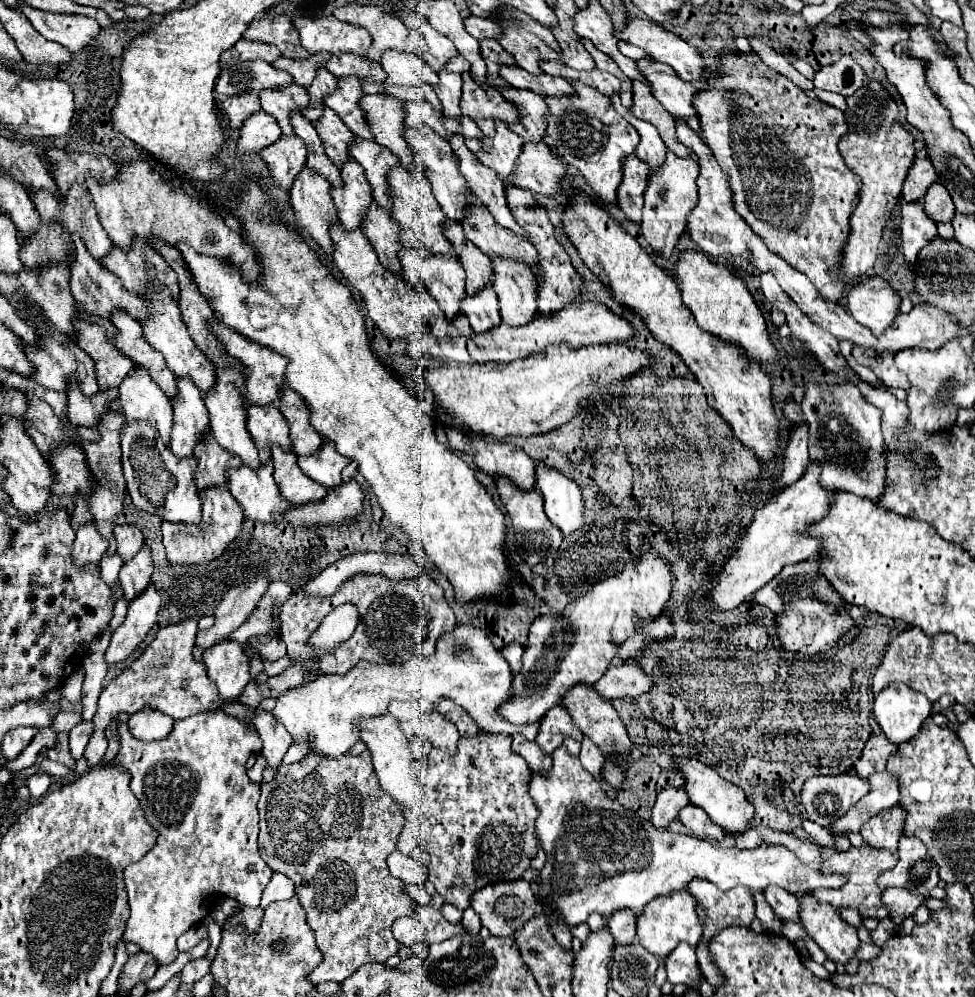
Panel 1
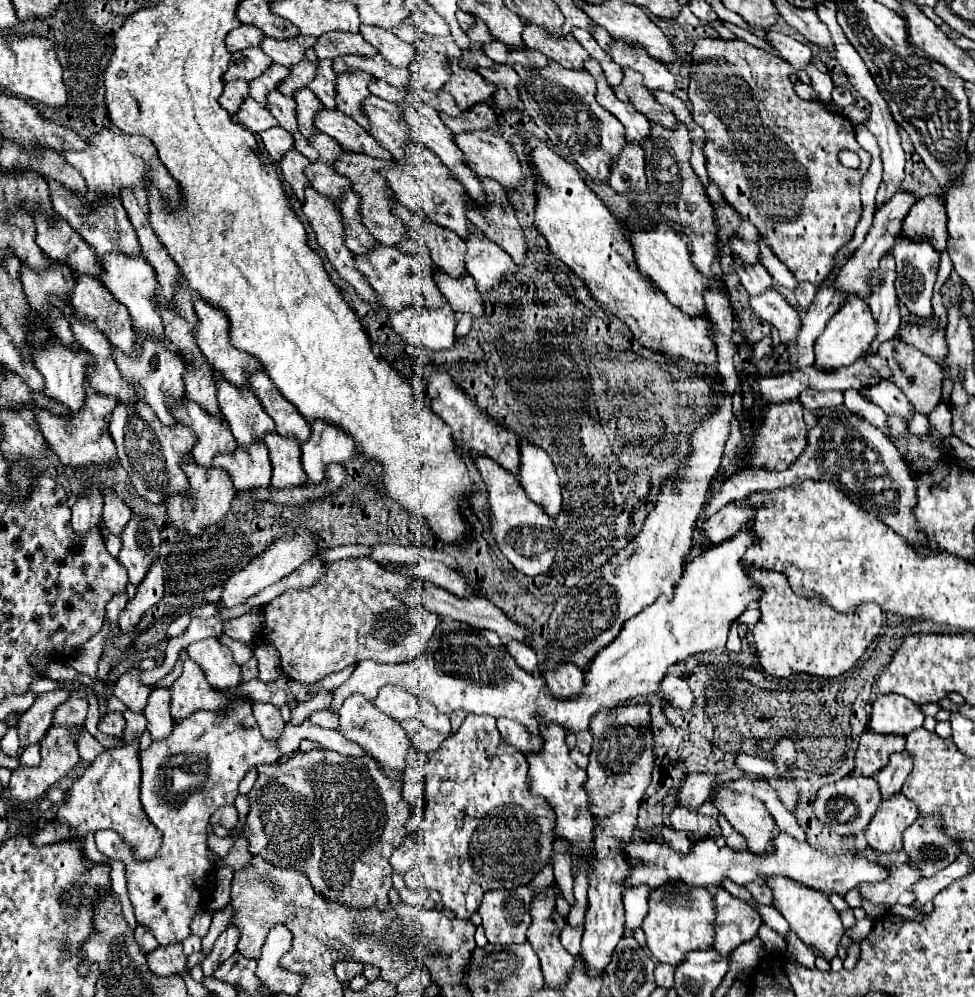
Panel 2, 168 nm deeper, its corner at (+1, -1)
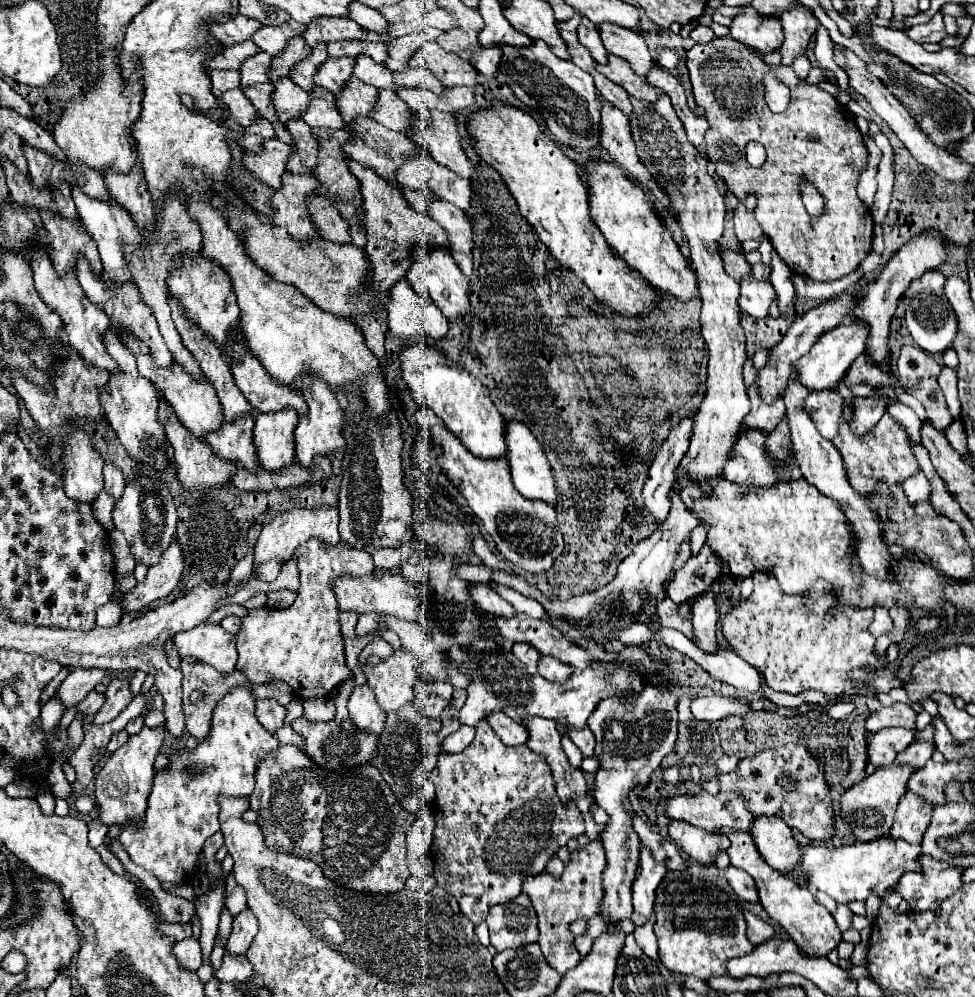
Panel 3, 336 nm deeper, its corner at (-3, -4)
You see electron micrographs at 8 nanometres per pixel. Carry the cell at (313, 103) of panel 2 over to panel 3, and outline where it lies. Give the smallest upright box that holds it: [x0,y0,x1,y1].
[272,79,312,125]

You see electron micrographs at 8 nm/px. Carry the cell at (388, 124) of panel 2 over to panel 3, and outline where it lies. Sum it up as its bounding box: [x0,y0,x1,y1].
[336,77,378,125]

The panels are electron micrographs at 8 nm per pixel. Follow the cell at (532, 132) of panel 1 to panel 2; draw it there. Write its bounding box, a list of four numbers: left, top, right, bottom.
[476,64,518,110]

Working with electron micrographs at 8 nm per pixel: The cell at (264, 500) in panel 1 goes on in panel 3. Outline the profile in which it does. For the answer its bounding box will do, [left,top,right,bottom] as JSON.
[208,417,260,473]

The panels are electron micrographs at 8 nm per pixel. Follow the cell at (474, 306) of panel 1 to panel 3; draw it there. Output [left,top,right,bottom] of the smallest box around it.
[406,245,470,321]

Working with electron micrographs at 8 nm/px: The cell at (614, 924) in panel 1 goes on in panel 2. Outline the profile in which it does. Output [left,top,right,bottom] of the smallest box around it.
[624,884,650,930]

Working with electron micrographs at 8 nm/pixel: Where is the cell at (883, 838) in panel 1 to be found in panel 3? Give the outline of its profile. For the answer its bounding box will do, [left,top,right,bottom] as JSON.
[890,791,934,843]

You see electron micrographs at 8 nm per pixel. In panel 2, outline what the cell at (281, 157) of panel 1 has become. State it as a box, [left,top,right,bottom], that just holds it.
[260,126,292,158]

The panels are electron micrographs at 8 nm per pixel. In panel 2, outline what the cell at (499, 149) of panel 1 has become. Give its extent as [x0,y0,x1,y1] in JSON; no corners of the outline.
[440,102,496,134]

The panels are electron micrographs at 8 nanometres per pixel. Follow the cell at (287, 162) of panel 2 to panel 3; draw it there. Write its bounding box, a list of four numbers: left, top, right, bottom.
[244,139,292,189]

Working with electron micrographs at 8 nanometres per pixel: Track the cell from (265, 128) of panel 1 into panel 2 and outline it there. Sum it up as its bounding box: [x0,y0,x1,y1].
[236,96,276,130]

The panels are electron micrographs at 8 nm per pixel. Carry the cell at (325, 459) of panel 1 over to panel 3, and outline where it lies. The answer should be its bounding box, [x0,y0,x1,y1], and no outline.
[294,377,346,469]

